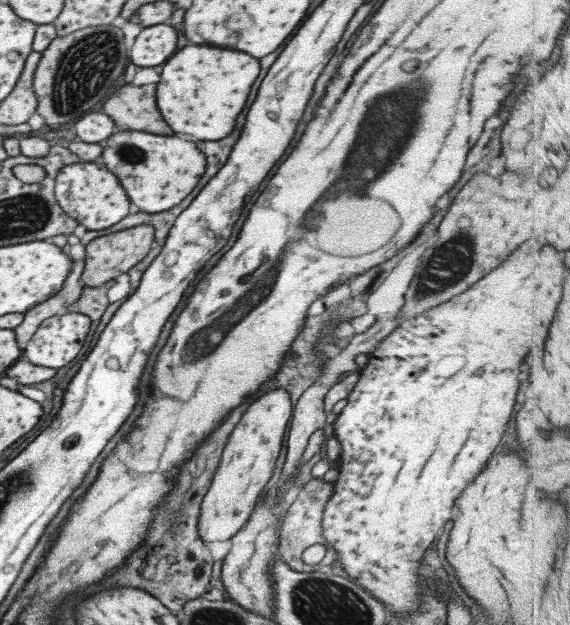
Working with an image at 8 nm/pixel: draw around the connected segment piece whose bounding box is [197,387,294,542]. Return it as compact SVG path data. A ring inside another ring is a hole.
M271 387L252 402L238 421L224 447L210 488L201 502L197 527L203 542L224 542L231 539L250 520L260 501L261 492L270 482L276 468L293 406L286 389Z

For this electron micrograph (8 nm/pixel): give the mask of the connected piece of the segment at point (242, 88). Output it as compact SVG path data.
M186 46L162 68L156 92L160 114L174 132L184 132L198 140L222 140L232 132L258 74L258 60L246 52L212 46Z

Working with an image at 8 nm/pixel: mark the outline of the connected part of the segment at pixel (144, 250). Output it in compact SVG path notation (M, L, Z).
M138 225L91 240L85 245L85 267L81 280L86 287L99 287L118 275L127 273L136 266L153 247L155 228L152 225Z

